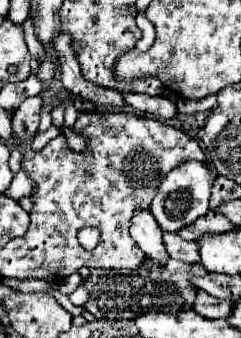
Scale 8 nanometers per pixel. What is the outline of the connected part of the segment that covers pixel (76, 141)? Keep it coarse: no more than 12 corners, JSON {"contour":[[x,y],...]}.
{"contour":[[63,128],[69,148],[81,152],[85,148],[85,140],[73,134],[71,128]]}

